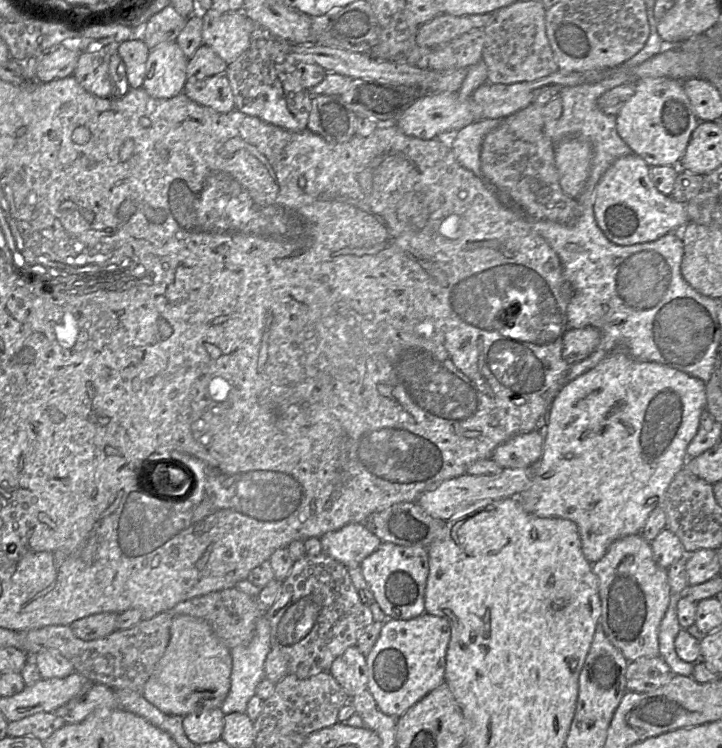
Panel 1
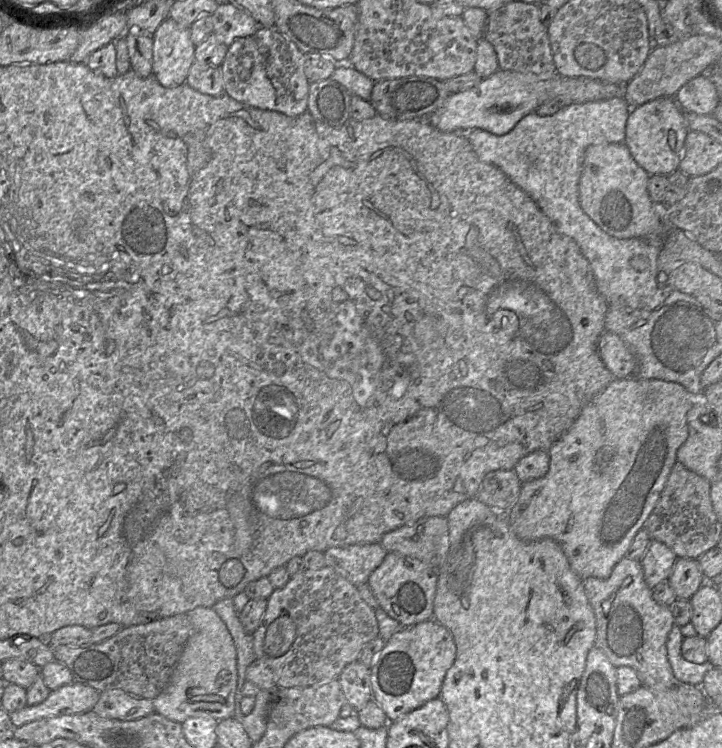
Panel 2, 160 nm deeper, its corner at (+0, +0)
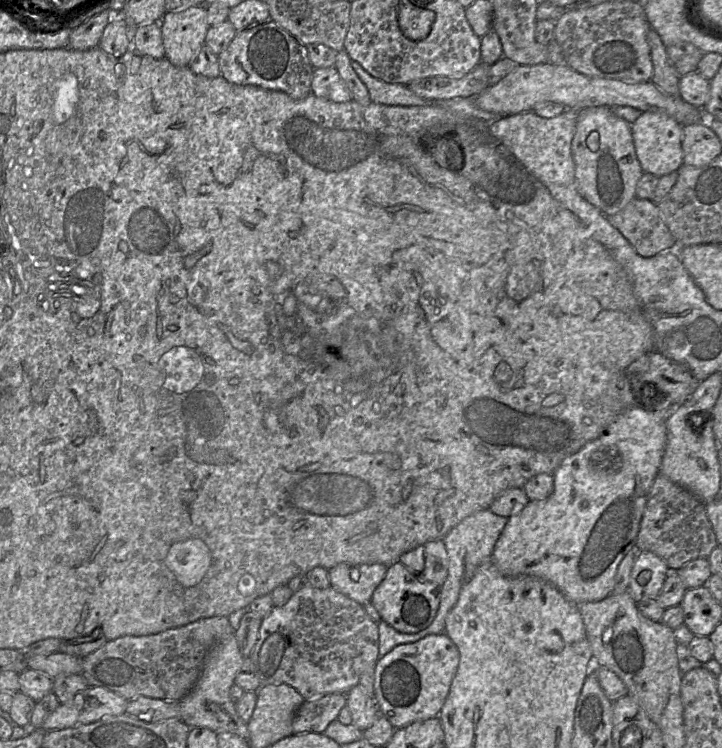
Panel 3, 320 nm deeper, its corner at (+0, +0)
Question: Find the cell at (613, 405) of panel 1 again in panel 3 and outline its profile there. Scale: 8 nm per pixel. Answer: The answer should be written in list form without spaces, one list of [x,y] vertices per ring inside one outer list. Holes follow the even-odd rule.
[[[642,390],[639,391],[639,405],[627,409],[600,437],[563,460],[552,474],[554,490],[548,498],[530,500],[508,517],[492,554],[496,568],[509,577],[533,576],[543,579],[578,605],[600,601],[610,595],[619,564],[627,553],[637,549],[640,522],[666,448],[666,422],[674,409],[644,408],[644,396]]]

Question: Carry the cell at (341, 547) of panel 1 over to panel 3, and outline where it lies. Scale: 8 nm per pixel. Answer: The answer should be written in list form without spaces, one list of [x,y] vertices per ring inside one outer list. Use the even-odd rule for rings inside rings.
[[[339,563],[328,570],[330,586],[364,605],[371,600],[373,591],[384,578],[387,567],[380,563]]]

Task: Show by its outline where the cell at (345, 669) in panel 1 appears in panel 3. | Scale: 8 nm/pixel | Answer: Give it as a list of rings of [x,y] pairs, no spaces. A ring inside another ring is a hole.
[[[357,684],[346,694],[346,705],[352,714],[352,724],[365,731],[378,717],[378,708],[374,697],[368,696]]]

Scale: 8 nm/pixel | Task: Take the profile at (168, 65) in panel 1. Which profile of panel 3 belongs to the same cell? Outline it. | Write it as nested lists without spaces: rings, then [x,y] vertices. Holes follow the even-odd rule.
[[[206,5],[166,12],[160,21],[165,58],[178,67],[189,66],[205,44],[210,25]]]

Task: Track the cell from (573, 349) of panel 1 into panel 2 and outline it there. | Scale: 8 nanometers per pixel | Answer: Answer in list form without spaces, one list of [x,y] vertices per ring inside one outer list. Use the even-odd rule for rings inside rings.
[[[604,331],[598,341],[598,352],[605,367],[615,379],[635,377],[635,356],[618,335]]]

